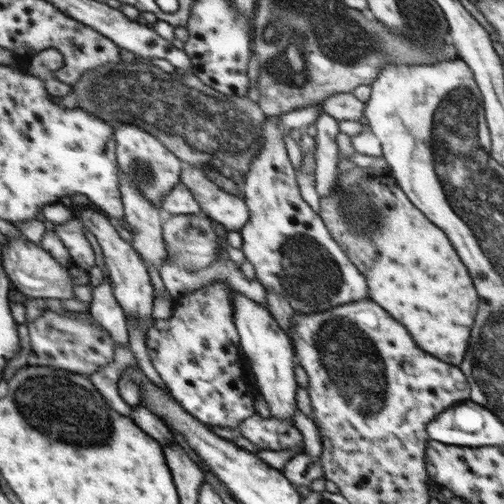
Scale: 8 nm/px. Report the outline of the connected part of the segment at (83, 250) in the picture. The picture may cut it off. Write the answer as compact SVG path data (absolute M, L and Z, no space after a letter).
M74 217L70 221L56 224L53 231L68 249L74 264L88 273L90 268L96 265L96 254L94 248L90 246L88 238L84 235L83 227L85 224Z

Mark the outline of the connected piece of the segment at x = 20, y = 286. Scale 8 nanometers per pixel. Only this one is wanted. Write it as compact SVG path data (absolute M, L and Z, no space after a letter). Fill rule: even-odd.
M24 235L7 237L7 244L2 245L6 272L10 280L14 281L15 288L29 298L75 298L72 290L74 284L68 273L68 267L64 267L41 246L37 246Z

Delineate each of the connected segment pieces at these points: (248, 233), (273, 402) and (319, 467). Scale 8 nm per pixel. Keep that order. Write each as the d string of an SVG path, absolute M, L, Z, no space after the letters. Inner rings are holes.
M314 103L288 111L278 117L268 116L266 122L262 124L262 131L264 131L262 147L249 164L249 171L245 173L246 179L242 185L242 198L249 208L250 218L239 232L243 238L241 251L254 267L256 280L265 290L269 288L283 296L291 303L295 312L302 314L324 312L368 298L368 286L366 286L364 275L332 238L322 217L314 212L300 196L297 174L288 159L286 145L284 145L284 135L290 134L292 129L305 131L307 127L314 125L318 119L318 112L321 110L323 110L322 104Z
M233 290L231 299L235 306L234 322L241 336L242 348L246 351L248 367L252 370L260 395L268 404L270 416L294 423L294 412L297 409L296 388L299 385L294 377L296 358L291 338L280 328L266 305L258 304L236 290Z
M306 452L292 457L281 471L294 486L309 487L313 480L325 476L321 458L311 456Z

